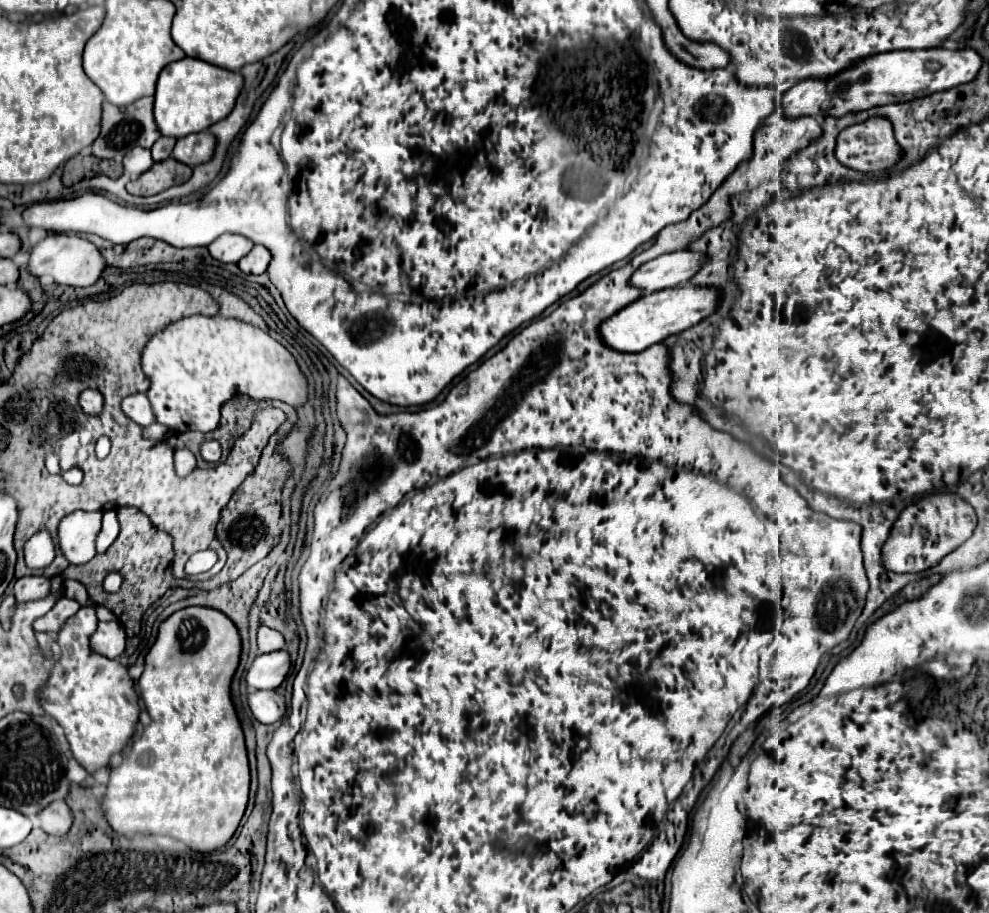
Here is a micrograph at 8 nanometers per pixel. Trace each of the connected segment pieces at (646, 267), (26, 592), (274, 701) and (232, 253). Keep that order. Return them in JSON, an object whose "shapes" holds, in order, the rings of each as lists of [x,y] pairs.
{"shapes":[[[[686,249],[674,251],[638,267],[630,277],[630,285],[644,293],[654,293],[686,283],[694,275],[694,269],[698,269],[698,257],[694,253],[686,253]]],[[[26,576],[18,579],[13,588],[17,603],[40,599],[50,592],[51,580],[44,576]]],[[[252,691],[248,695],[248,707],[260,723],[276,723],[284,717],[284,699],[274,691]]],[[[222,235],[210,247],[210,255],[222,263],[238,263],[244,255],[250,253],[254,243],[242,235]]]]}

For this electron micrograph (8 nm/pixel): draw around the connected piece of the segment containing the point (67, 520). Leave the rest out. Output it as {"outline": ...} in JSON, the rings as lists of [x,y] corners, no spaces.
{"outline":[[[75,511],[64,517],[59,526],[59,548],[74,565],[84,565],[96,555],[94,539],[102,525],[103,511]]]}

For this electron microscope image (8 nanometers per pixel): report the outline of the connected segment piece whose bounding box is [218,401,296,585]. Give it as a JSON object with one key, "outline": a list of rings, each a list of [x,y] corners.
{"outline":[[[276,401],[276,403],[286,413],[286,423],[278,429],[278,435],[270,437],[256,471],[248,475],[246,481],[236,489],[232,501],[222,509],[222,515],[218,521],[218,541],[228,553],[228,561],[218,575],[218,585],[234,581],[246,569],[250,569],[256,561],[264,559],[270,553],[270,549],[278,543],[278,537],[280,537],[280,489],[286,481],[290,465],[280,455],[276,455],[274,447],[276,447],[276,439],[286,435],[294,425],[296,411],[288,403],[282,403],[282,401]]]}

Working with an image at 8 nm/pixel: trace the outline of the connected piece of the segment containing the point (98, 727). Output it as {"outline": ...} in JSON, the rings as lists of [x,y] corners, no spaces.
{"outline":[[[80,609],[66,621],[56,637],[62,657],[50,671],[46,683],[38,689],[42,709],[64,729],[74,759],[94,773],[106,767],[114,753],[120,753],[134,733],[140,707],[134,693],[134,681],[128,677],[126,667],[92,651],[90,629],[96,629],[98,619],[94,609]]]}

